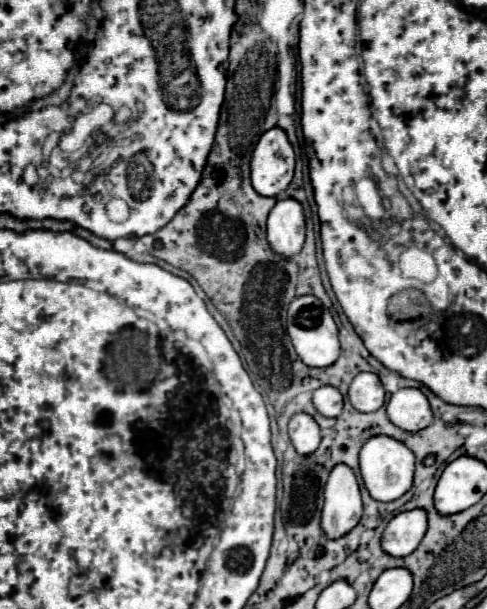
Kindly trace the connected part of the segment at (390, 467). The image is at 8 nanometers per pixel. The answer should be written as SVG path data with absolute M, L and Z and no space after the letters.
M372 436L360 450L360 474L366 490L374 500L392 502L400 498L412 486L414 476L414 454L398 440L390 436Z

